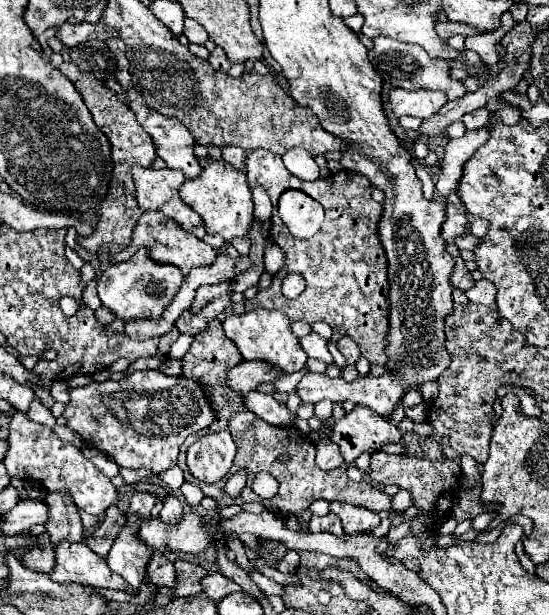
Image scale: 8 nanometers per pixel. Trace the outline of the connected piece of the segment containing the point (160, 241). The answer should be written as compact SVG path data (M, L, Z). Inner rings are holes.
M143 212L143 216L139 218L139 222L137 222L137 226L135 226L135 230L133 230L133 240L131 240L131 244L129 244L127 248L123 248L119 254L115 254L113 264L119 264L119 262L123 262L123 260L129 260L141 246L149 250L151 258L153 258L157 264L175 264L185 276L189 274L191 268L195 268L195 266L207 266L207 264L211 264L211 262L215 260L215 256L217 256L217 252L215 252L209 244L205 244L203 240L191 236L191 234L185 232L175 220L167 218L167 216L161 214L161 212Z

